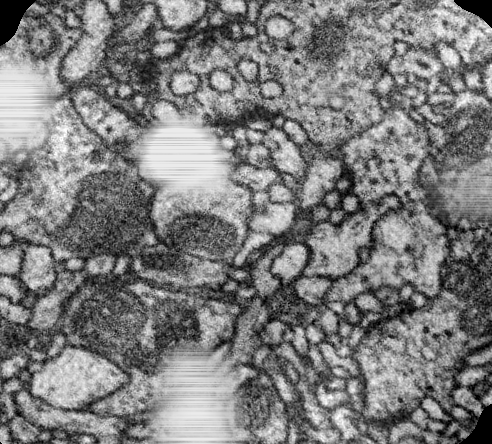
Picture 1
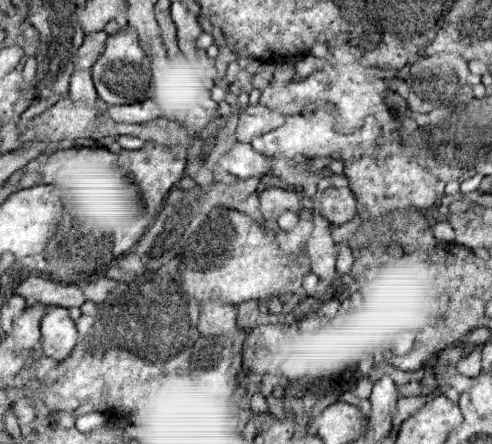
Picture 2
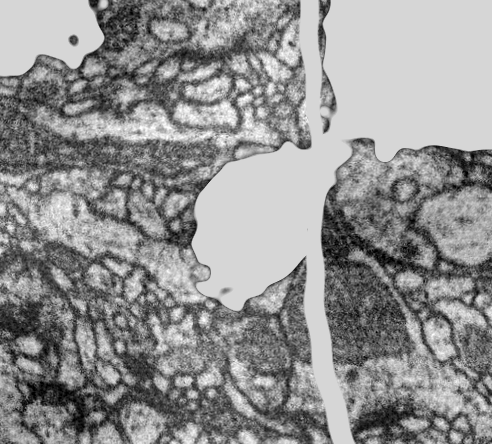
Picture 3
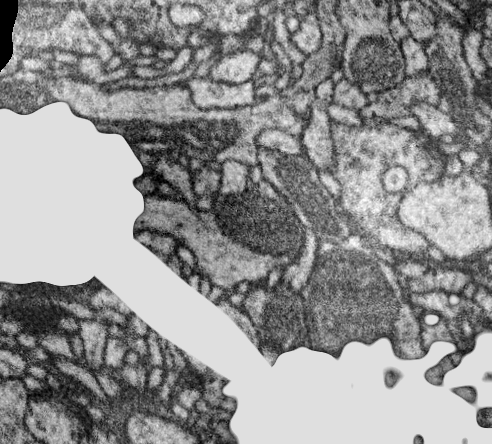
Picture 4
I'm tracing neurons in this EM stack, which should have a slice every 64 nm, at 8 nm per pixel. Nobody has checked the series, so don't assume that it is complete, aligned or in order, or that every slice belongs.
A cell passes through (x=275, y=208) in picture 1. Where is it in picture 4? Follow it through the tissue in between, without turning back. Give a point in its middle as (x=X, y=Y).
(x=207, y=182)

